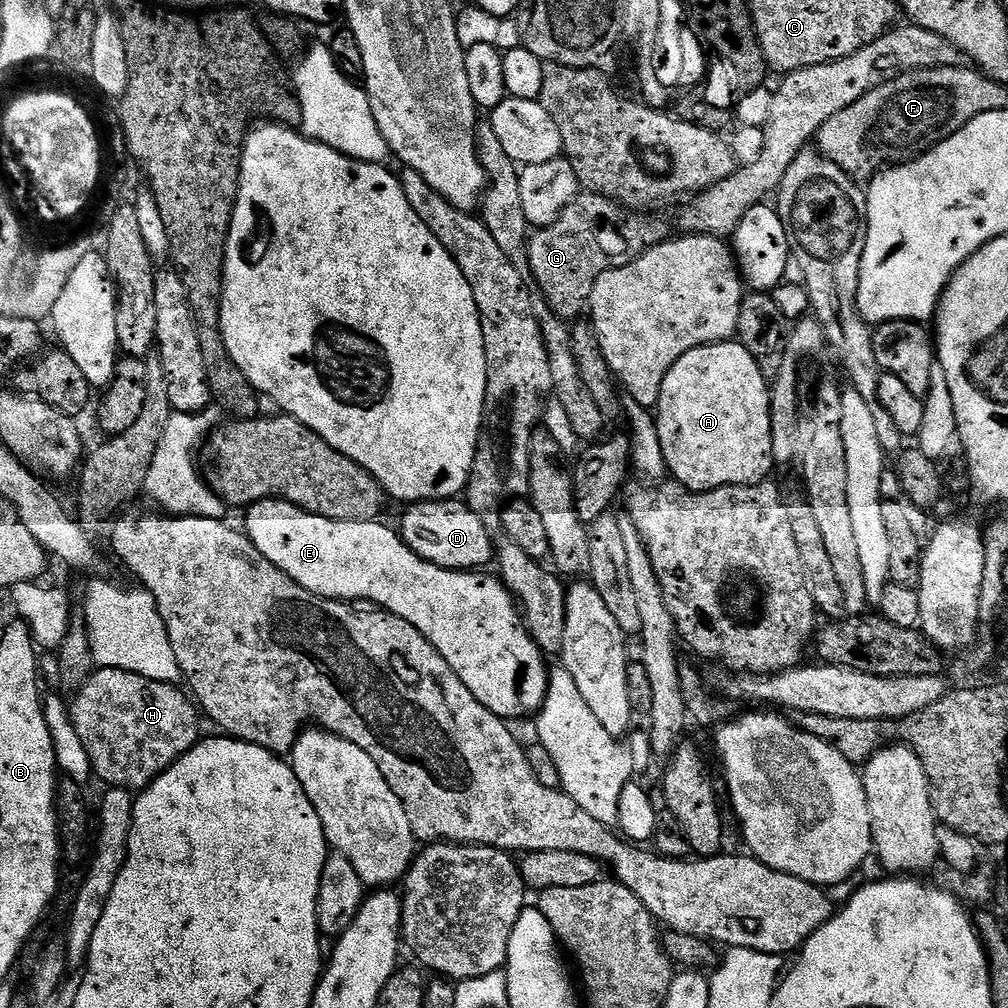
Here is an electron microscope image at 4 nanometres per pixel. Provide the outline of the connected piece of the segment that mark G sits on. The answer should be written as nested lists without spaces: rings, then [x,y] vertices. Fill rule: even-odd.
[[[581,194],[576,196],[574,202],[570,202],[570,206],[566,206],[566,210],[562,210],[562,214],[550,226],[531,233],[528,242],[528,268],[530,269],[530,276],[532,272],[533,277],[531,276],[531,279],[534,281],[534,284],[534,279],[536,279],[536,284],[540,287],[539,295],[547,301],[548,305],[550,305],[554,312],[561,318],[569,322],[575,321],[577,319],[575,316],[578,315],[580,311],[585,311],[588,299],[591,298],[592,291],[594,290],[594,282],[598,282],[598,278],[602,278],[602,274],[606,270],[626,266],[631,260],[638,259],[648,248],[652,248],[655,244],[663,244],[665,240],[669,239],[670,232],[668,232],[667,222],[660,216],[652,215],[656,214],[645,214],[643,211],[633,210],[613,200],[611,196],[602,196],[599,194]]]

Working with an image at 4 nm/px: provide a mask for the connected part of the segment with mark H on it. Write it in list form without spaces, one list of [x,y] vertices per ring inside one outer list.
[[[97,667],[92,677],[73,695],[76,697],[72,700],[70,716],[70,722],[74,730],[78,730],[78,738],[82,738],[82,746],[92,763],[95,779],[105,780],[105,785],[114,788],[143,790],[198,743],[202,733],[197,705],[178,689],[176,684],[158,682],[121,668]]]

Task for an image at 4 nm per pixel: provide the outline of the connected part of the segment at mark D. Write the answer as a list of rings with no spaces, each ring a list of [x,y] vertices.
[[[453,498],[450,500],[421,500],[407,505],[404,518],[398,523],[400,536],[426,562],[430,562],[439,568],[453,568],[456,572],[469,570],[484,570],[494,560],[494,544],[492,548],[492,536],[484,525],[485,517],[475,512],[463,499]]]

